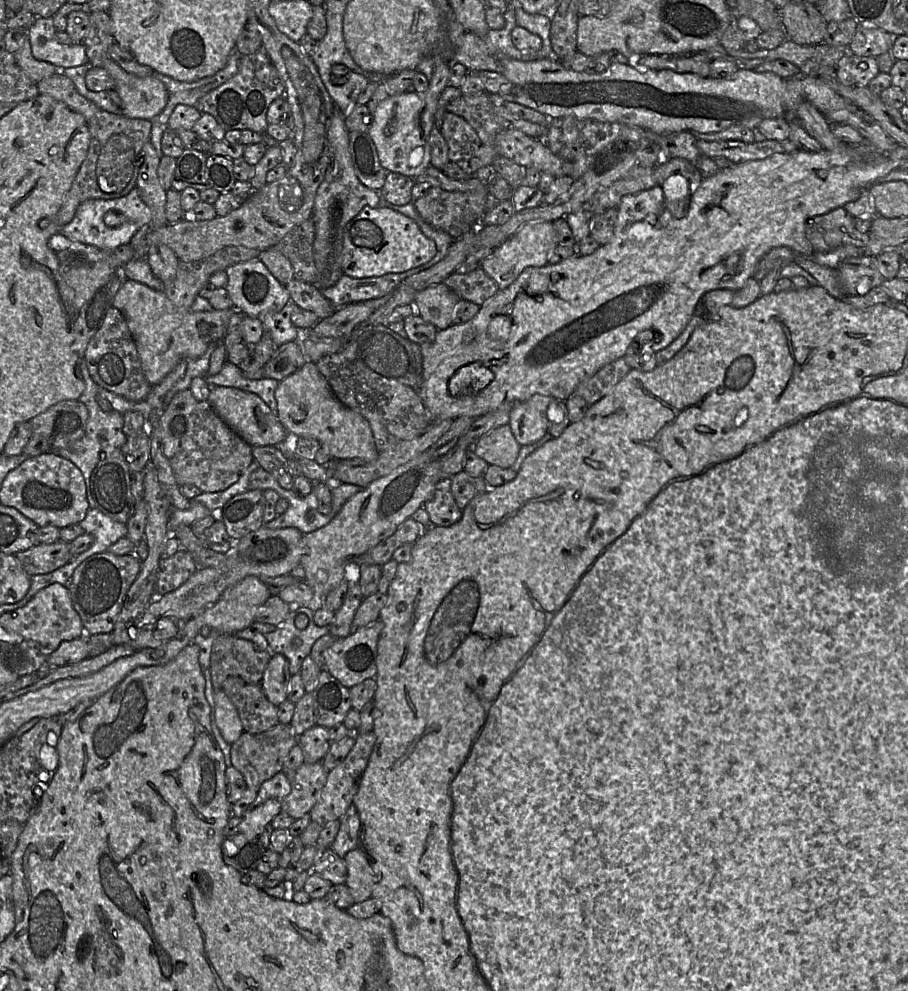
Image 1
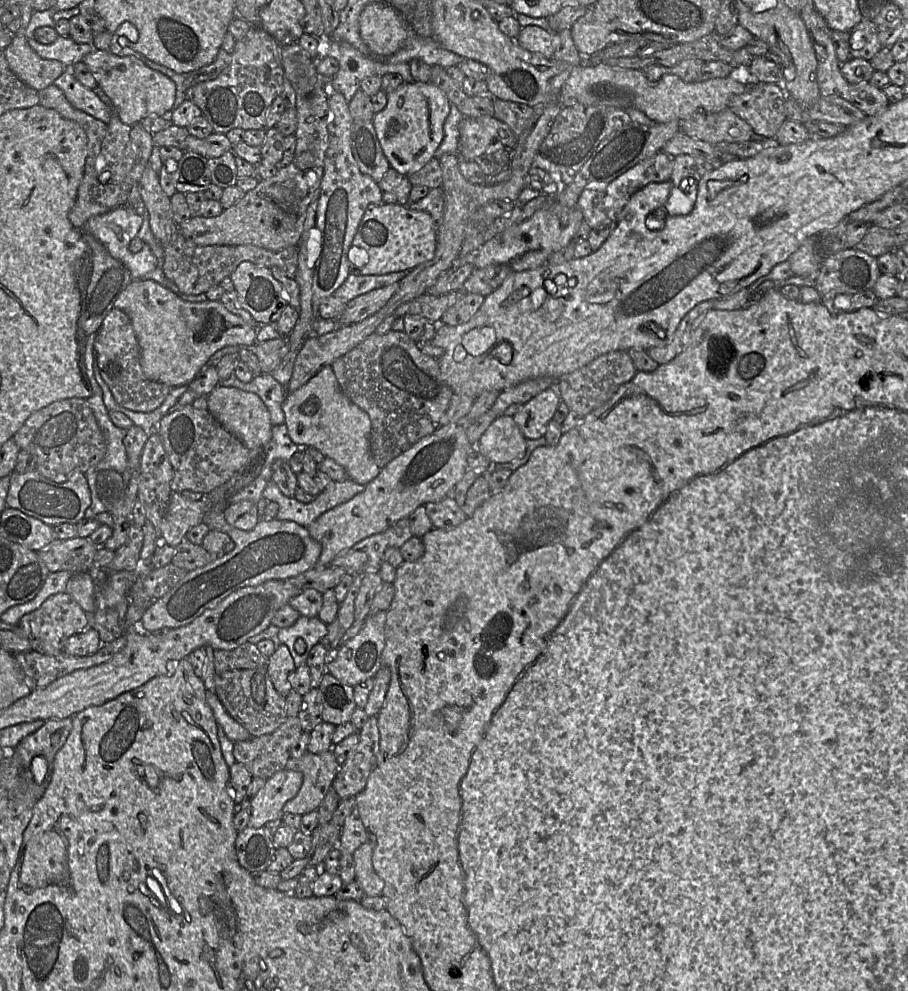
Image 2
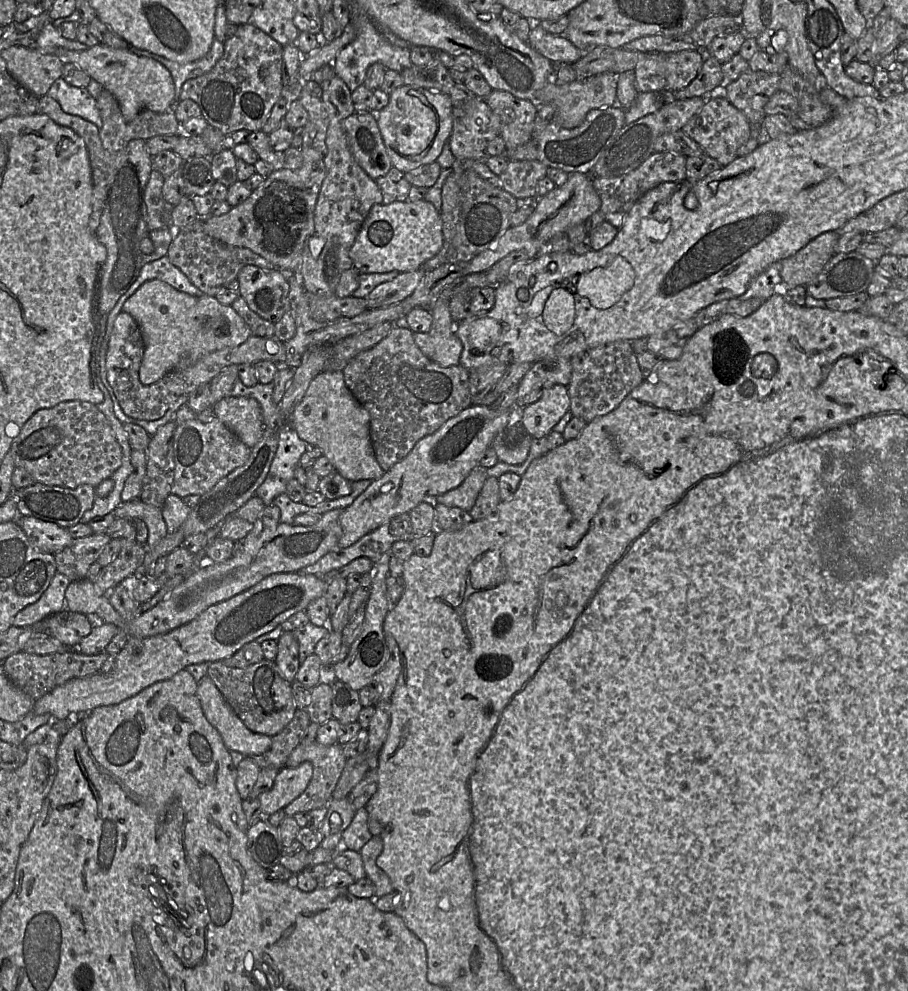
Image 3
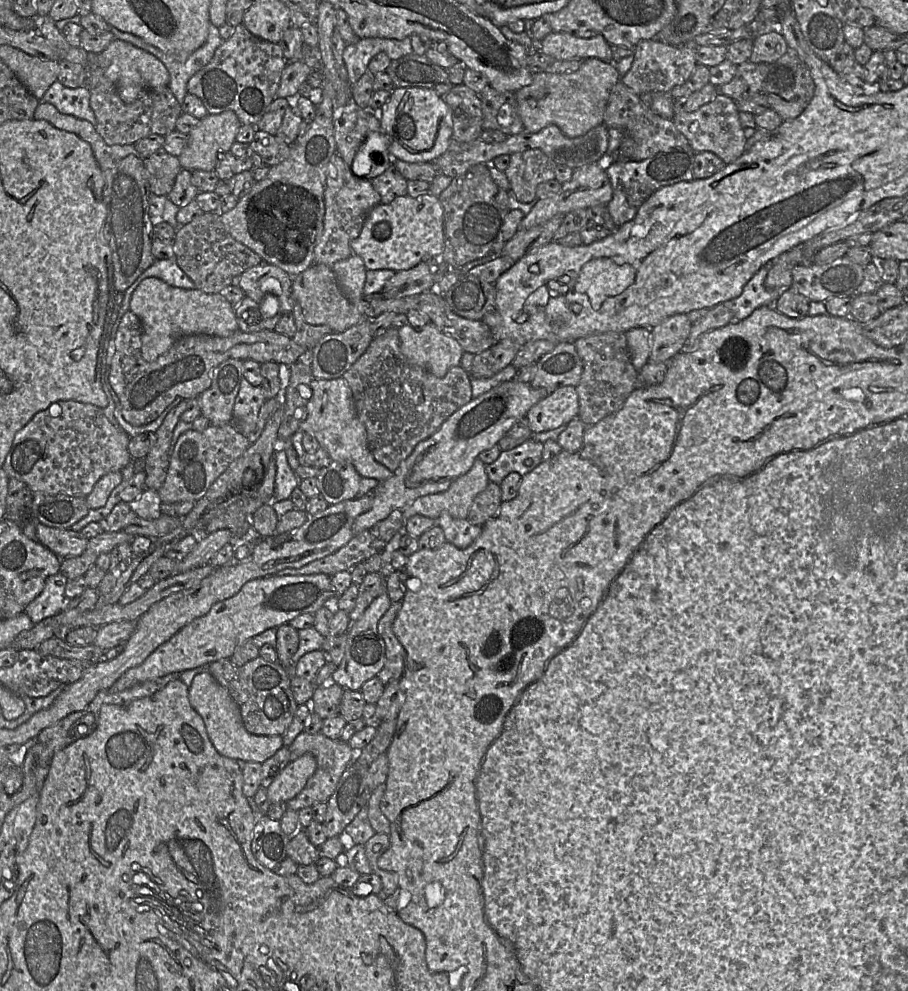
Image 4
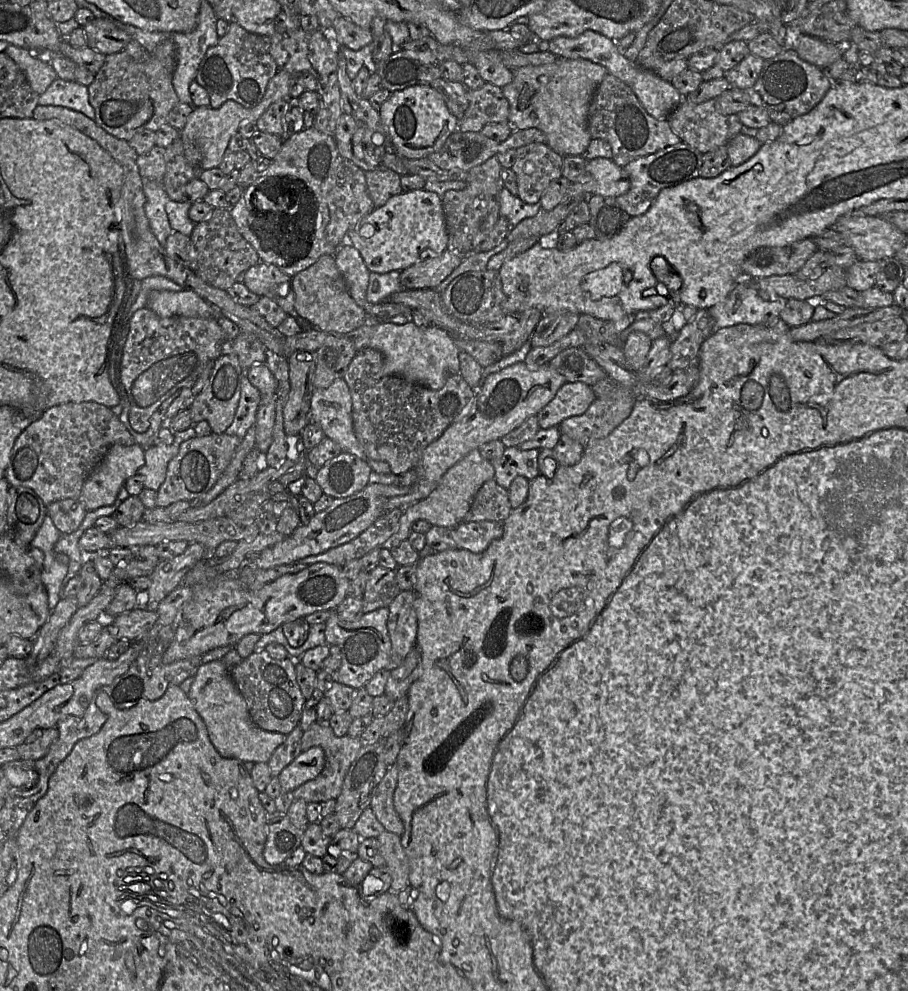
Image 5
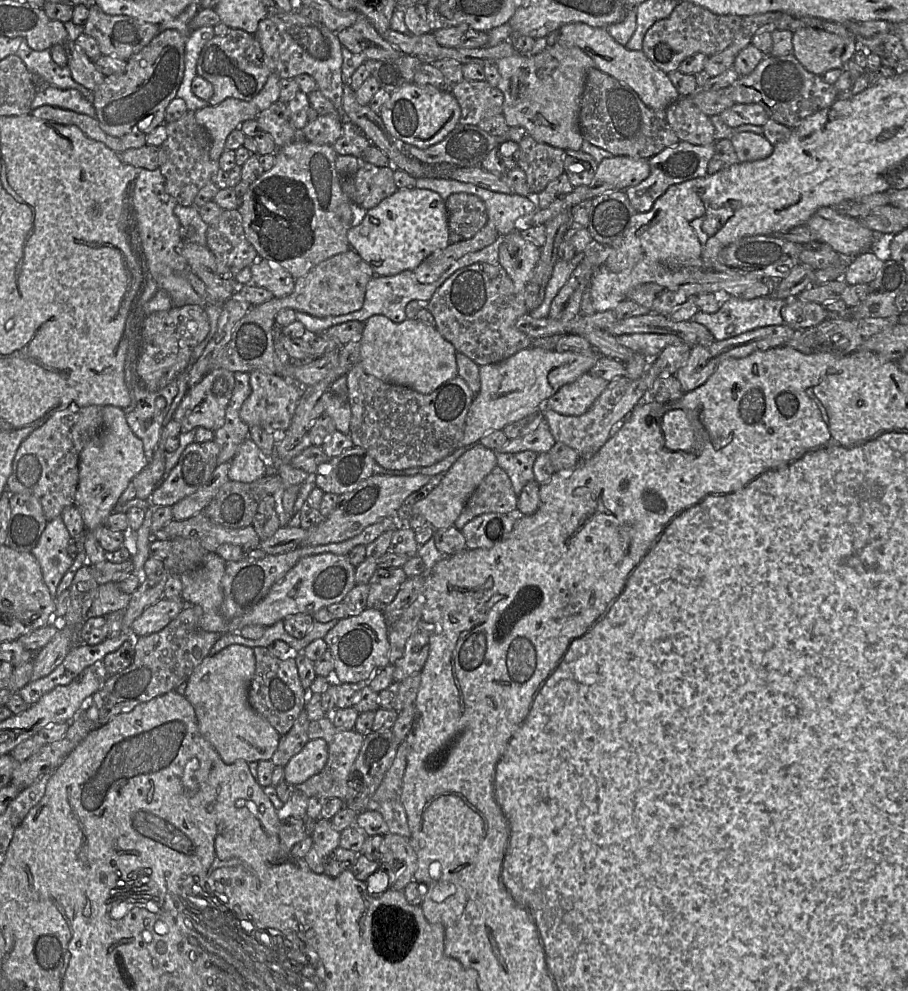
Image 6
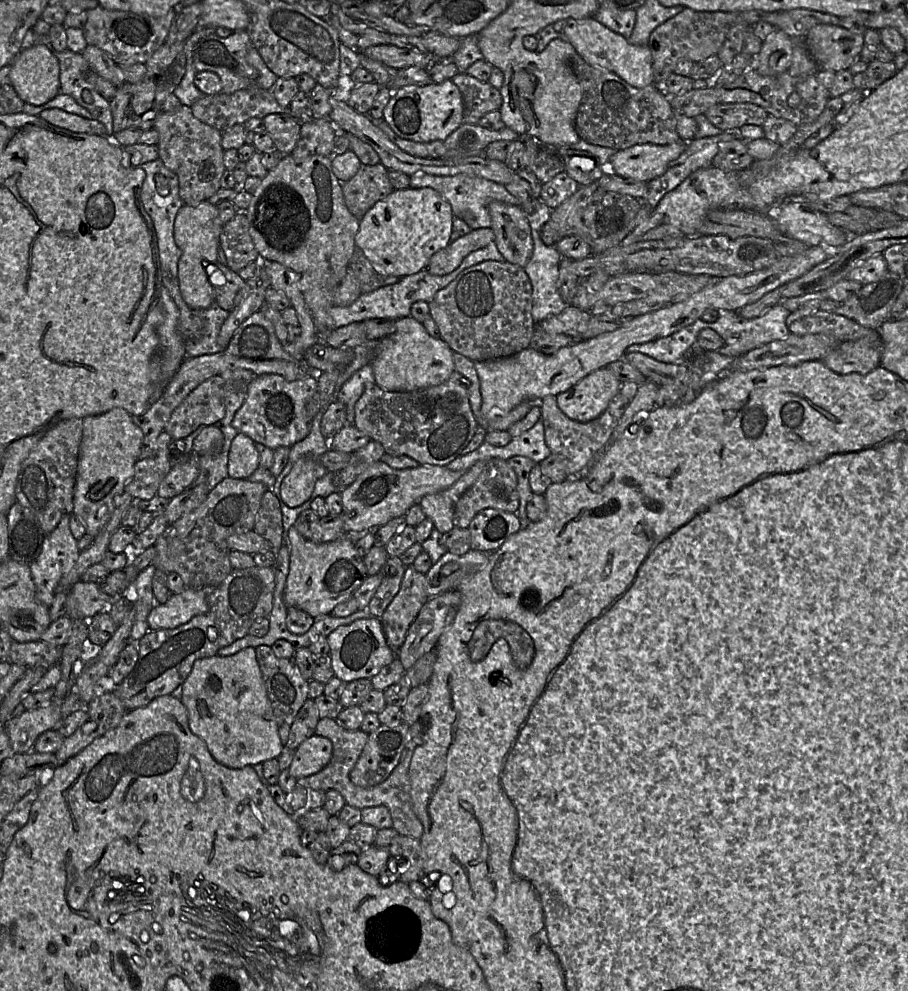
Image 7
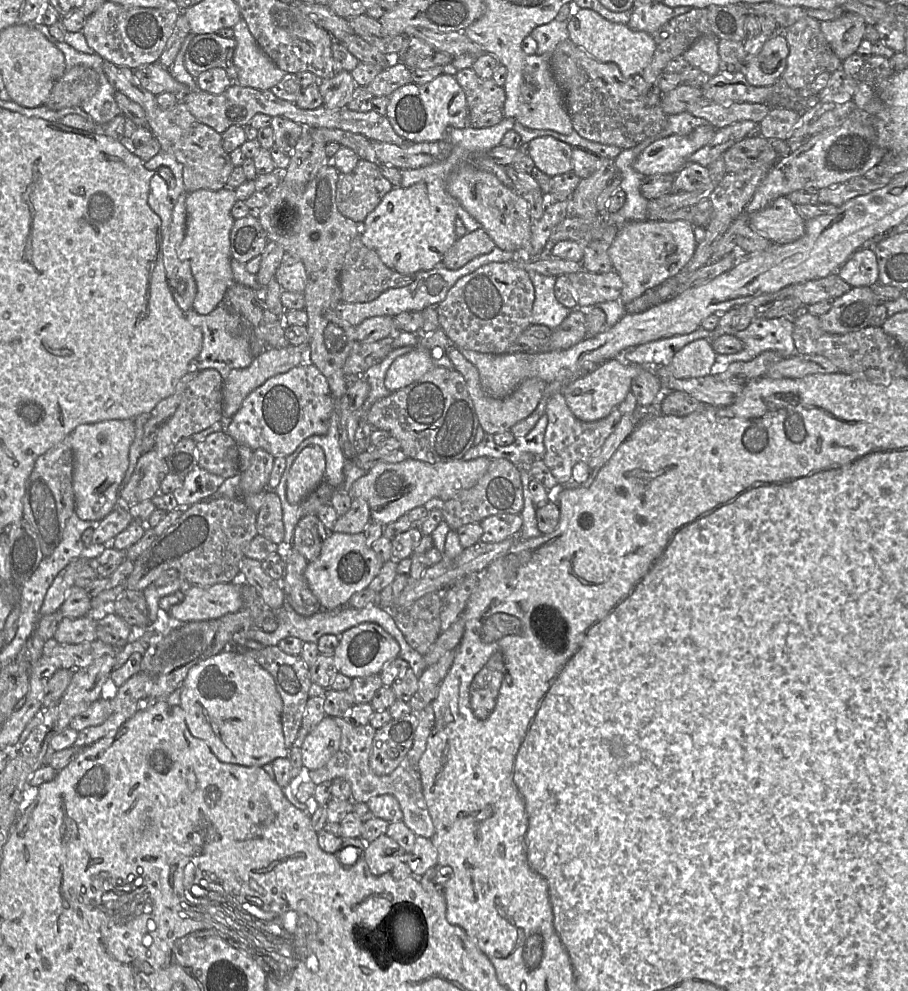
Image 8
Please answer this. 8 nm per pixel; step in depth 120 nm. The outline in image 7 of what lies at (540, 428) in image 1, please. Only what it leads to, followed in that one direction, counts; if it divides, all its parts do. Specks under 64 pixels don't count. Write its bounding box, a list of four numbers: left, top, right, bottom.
[557,367,621,422]

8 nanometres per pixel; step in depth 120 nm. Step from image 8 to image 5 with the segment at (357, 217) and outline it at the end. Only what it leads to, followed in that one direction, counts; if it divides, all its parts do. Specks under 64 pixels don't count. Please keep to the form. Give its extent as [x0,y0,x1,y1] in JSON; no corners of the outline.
[364,167,402,208]

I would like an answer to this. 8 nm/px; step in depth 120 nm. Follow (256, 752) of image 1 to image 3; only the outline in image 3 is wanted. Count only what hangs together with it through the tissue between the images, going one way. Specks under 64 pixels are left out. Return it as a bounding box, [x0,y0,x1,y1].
[249,709,310,769]

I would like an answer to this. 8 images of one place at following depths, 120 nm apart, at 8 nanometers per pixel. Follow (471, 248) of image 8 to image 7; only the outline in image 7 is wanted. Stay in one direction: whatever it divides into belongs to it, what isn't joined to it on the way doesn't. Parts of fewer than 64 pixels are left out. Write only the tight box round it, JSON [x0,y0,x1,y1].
[426,227,495,275]

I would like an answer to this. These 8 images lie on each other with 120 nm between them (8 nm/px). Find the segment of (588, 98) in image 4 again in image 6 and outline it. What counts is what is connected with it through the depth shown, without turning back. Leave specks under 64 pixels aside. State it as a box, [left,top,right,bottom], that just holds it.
[495,43,595,150]

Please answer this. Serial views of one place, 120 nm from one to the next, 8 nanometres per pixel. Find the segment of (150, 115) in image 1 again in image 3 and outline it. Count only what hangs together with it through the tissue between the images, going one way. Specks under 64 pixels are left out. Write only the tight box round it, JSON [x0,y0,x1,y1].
[56,44,175,121]

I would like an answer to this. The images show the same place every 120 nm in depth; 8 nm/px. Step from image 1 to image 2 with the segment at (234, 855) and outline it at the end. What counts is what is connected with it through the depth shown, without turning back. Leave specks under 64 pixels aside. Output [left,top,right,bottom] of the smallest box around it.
[235,827,276,873]

